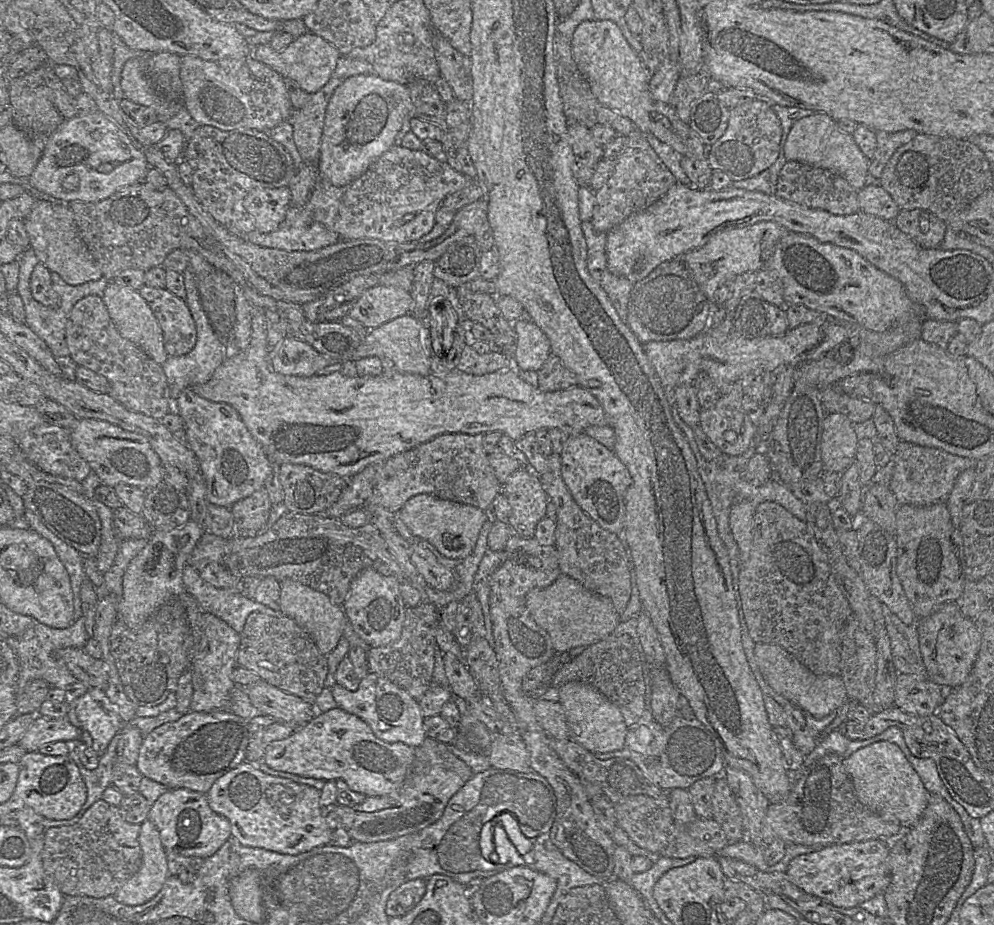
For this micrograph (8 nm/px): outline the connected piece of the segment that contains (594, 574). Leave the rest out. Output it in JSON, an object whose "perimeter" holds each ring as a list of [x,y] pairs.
{"perimeter":[[[551,453],[547,470],[539,476],[543,490],[556,509],[555,543],[561,574],[578,581],[587,590],[609,598],[620,615],[631,595],[626,553],[618,535],[601,528],[574,501],[561,476],[561,456]]]}

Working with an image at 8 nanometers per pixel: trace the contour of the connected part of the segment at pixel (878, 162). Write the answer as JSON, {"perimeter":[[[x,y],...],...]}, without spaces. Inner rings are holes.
{"perimeter":[[[908,129],[898,132],[875,131],[877,147],[874,157],[870,160],[868,174],[880,179],[888,161],[901,146],[918,135],[915,130]]]}

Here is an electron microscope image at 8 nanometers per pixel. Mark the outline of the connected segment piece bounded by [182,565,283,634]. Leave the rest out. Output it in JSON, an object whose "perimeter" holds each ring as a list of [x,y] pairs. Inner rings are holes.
{"perimeter":[[[185,565],[182,581],[185,592],[196,600],[204,613],[216,616],[239,634],[250,614],[270,617],[283,615],[280,611],[274,611],[257,603],[238,591],[226,591],[207,584],[200,578],[198,571],[190,565]]]}

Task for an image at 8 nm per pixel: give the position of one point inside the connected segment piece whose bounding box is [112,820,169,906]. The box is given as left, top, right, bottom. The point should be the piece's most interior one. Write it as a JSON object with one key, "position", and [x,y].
{"position":[148,881]}

